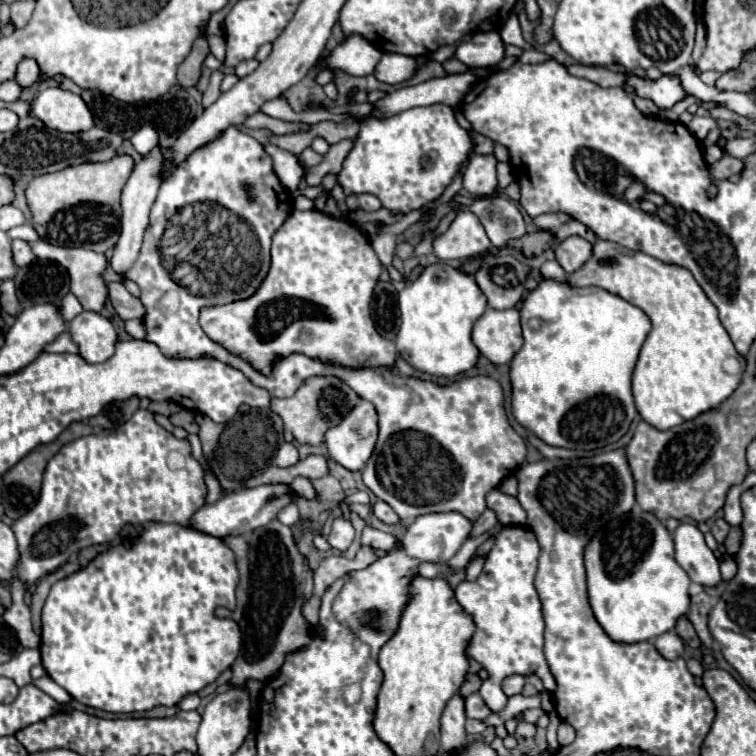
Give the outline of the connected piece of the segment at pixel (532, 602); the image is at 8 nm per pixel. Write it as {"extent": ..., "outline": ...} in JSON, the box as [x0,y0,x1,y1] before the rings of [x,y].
{"extent":[454,526,556,712],"outline":[[[504,526],[486,556],[482,574],[474,582],[462,582],[454,594],[462,610],[474,620],[474,634],[466,646],[468,658],[474,658],[486,672],[488,680],[480,686],[480,696],[492,712],[506,708],[508,698],[502,692],[502,680],[512,674],[538,674],[548,692],[556,690],[556,680],[544,658],[544,616],[534,588],[534,574],[540,546],[532,530]]]}

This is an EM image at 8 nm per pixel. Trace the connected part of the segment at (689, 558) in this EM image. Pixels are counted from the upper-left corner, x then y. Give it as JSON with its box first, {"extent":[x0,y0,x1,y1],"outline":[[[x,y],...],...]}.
{"extent":[674,524,720,586],"outline":[[[680,524],[674,532],[674,544],[676,562],[686,570],[692,582],[702,586],[716,586],[720,582],[718,560],[694,524]]]}

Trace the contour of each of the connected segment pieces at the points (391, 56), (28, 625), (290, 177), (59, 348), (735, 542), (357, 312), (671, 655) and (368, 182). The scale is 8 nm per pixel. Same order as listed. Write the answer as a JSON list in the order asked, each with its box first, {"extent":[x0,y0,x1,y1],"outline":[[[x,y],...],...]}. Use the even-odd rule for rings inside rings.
[{"extent":[374,52,416,84],"outline":[[[384,52],[376,70],[374,78],[386,84],[398,84],[408,80],[416,72],[416,60],[404,54],[394,54],[394,52]]]},{"extent":[2,580,40,648],"outline":[[[12,580],[10,584],[10,594],[12,594],[12,606],[10,610],[6,610],[2,614],[4,622],[14,628],[14,632],[18,634],[18,640],[22,646],[26,648],[38,648],[40,646],[40,636],[34,634],[32,630],[32,622],[30,622],[30,608],[24,602],[24,586],[16,580]]]},{"extent":[264,144,304,190],"outline":[[[266,144],[264,150],[268,152],[268,156],[272,158],[274,162],[274,170],[278,174],[278,178],[282,180],[282,184],[288,188],[288,190],[298,190],[298,184],[300,180],[304,178],[304,168],[302,164],[298,162],[298,156],[294,156],[292,152],[288,150],[282,150],[274,144]]]},{"extent":[44,332,78,354],"outline":[[[64,332],[64,334],[60,334],[52,344],[48,344],[48,346],[44,348],[44,352],[54,352],[54,354],[60,354],[60,352],[72,352],[72,354],[76,354],[78,348],[76,348],[76,344],[72,344],[68,332]]]},{"extent":[724,526,740,556],"outline":[[[738,526],[730,530],[730,534],[728,534],[726,542],[724,542],[724,548],[726,548],[726,552],[730,556],[734,556],[738,552],[738,548],[740,548],[740,528]]]},{"extent":[200,210,398,372],"outline":[[[294,210],[272,238],[272,268],[264,278],[264,284],[260,284],[260,292],[256,292],[252,300],[240,300],[220,308],[204,308],[200,324],[212,340],[220,342],[230,352],[244,356],[262,372],[270,370],[274,356],[292,352],[304,352],[310,358],[336,362],[348,368],[362,368],[368,364],[394,368],[394,358],[398,354],[396,346],[376,332],[370,318],[370,300],[380,272],[382,264],[358,226],[344,218],[336,220],[320,210]],[[308,304],[312,304],[316,312],[306,312]]]},{"extent":[654,630,684,660],"outline":[[[674,630],[664,632],[662,636],[658,636],[654,640],[654,646],[668,660],[676,660],[676,658],[680,658],[684,654],[684,642],[682,642],[682,638]]]},{"extent":[338,104,472,212],"outline":[[[444,104],[410,108],[388,120],[368,120],[368,124],[360,124],[360,134],[344,160],[338,182],[344,186],[344,194],[368,192],[378,196],[382,206],[392,212],[410,212],[436,200],[444,192],[470,148],[472,140],[456,122],[452,108]]]}]

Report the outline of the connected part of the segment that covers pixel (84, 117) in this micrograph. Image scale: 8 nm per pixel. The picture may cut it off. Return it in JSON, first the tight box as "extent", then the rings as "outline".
{"extent":[32,86,94,132],"outline":[[[60,86],[42,90],[32,102],[32,114],[58,132],[84,132],[94,126],[84,100]]]}

